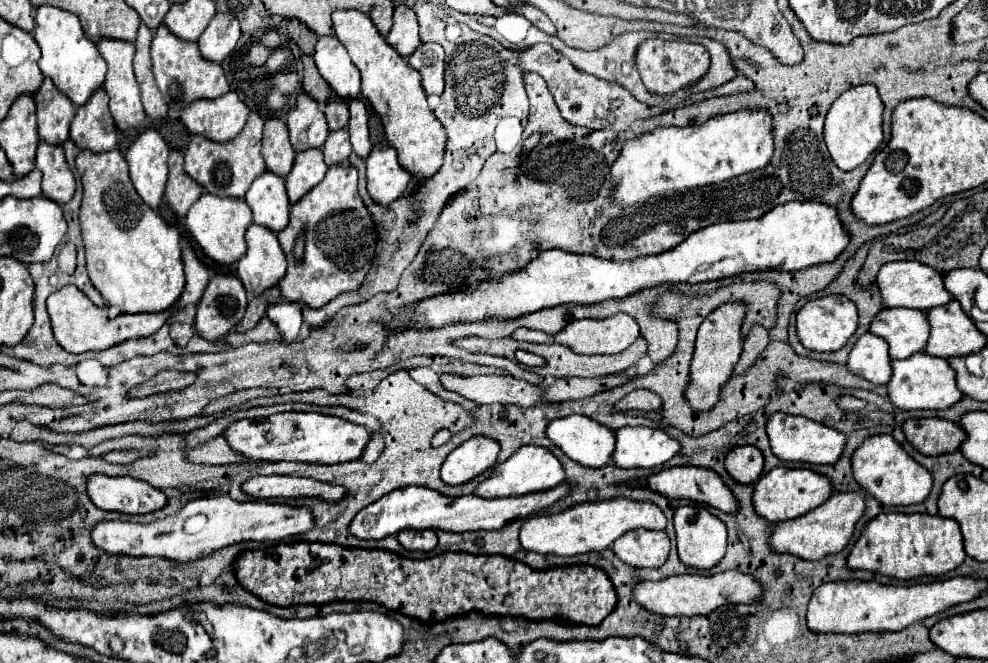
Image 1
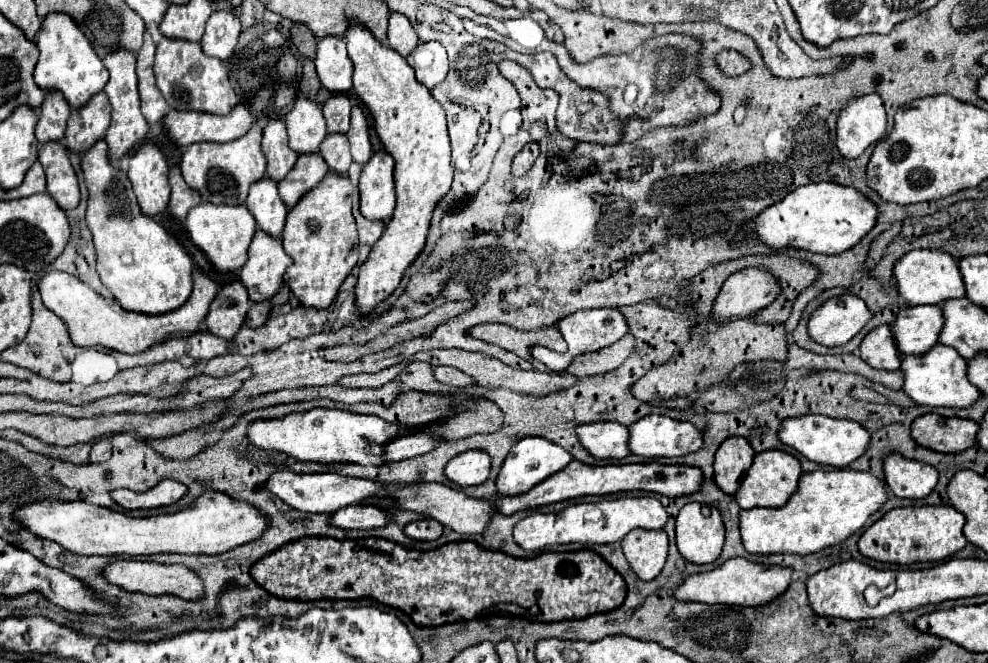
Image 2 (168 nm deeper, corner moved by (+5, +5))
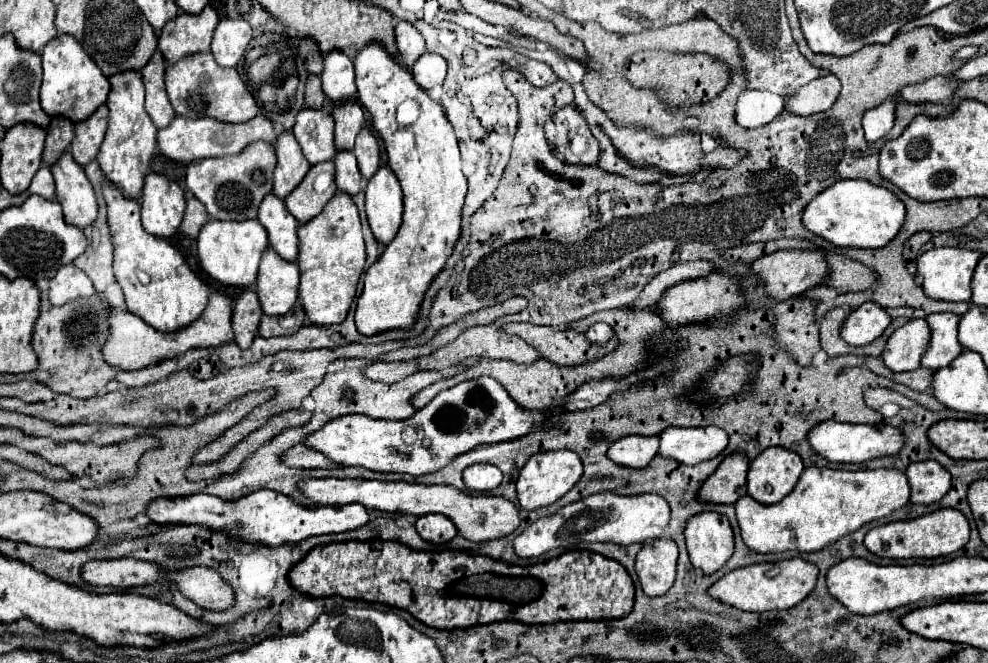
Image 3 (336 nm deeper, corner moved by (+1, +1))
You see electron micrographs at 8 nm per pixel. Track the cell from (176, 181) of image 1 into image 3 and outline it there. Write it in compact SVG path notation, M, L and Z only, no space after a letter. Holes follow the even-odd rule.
M188 198L188 206L186 206L186 214L184 214L180 230L184 234L188 234L190 238L196 238L200 234L200 228L208 220L210 220L210 216L206 214L206 208L202 206L202 202L198 202L196 198Z

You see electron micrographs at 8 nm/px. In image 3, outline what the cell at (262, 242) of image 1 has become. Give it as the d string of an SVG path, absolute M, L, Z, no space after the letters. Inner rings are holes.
M268 248L262 256L256 282L262 310L268 316L282 316L290 312L298 300L298 284L300 272L296 262L288 262Z

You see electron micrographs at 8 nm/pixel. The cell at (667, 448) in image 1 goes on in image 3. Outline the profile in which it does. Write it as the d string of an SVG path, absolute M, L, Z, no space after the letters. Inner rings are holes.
M714 426L706 428L666 428L660 436L660 456L674 458L682 464L698 464L718 456L728 446L728 434Z

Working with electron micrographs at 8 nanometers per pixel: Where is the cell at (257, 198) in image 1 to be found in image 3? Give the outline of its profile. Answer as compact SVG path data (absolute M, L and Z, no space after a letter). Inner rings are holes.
M268 194L258 210L258 220L260 224L266 228L268 238L270 238L270 246L286 260L296 260L298 256L298 220L294 220L294 216L286 210L284 202L274 196Z

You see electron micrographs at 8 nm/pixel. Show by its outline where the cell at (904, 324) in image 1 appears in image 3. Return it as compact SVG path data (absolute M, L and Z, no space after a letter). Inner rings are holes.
M944 312L944 314L930 314L926 318L932 328L930 346L926 350L926 358L922 358L922 366L930 370L938 370L948 366L958 354L964 352L964 346L958 342L958 322L960 316Z

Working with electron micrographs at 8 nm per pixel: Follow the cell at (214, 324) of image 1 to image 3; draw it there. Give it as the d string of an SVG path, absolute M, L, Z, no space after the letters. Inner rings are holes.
M246 290L240 294L240 298L236 300L234 306L234 316L232 316L232 328L234 328L234 342L240 348L250 348L256 332L258 332L258 324L262 318L262 308L260 308L260 300L256 296L256 292Z

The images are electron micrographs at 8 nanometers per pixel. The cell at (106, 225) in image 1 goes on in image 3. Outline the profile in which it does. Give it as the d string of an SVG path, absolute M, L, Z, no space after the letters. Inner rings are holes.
M106 184L108 224L114 240L114 274L122 286L128 312L140 316L160 332L176 332L200 318L208 304L208 286L190 270L182 254L162 238L150 236L140 222L140 202L124 198L120 188Z

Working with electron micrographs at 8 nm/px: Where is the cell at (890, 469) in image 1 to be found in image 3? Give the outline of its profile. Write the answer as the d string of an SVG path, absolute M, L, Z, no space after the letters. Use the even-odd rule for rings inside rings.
M934 460L910 464L906 470L906 476L912 486L910 502L914 504L934 504L942 500L942 496L952 486L950 472L946 472L944 466Z

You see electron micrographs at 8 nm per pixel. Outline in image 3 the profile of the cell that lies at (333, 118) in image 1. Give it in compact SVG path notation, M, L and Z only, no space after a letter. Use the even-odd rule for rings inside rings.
M344 102L334 108L336 150L352 150L358 132L364 126L364 110L358 102Z

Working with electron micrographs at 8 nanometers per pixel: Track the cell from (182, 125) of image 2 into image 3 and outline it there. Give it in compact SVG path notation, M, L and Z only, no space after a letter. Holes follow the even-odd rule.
M258 114L254 120L244 122L244 124L228 124L228 122L220 122L214 118L198 118L198 120L188 120L184 116L176 116L170 126L158 130L158 150L162 156L174 160L174 162L182 162L182 164L190 164L192 160L198 158L208 158L208 156L232 156L242 152L246 146L250 146L252 142L268 142L274 144L278 138L272 122Z

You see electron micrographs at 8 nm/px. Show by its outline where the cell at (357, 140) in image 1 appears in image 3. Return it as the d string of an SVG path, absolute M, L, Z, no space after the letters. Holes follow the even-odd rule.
M364 128L358 138L356 138L356 146L352 150L358 158L358 168L362 172L364 178L372 178L380 166L380 148L376 138L372 136L372 132L368 128Z

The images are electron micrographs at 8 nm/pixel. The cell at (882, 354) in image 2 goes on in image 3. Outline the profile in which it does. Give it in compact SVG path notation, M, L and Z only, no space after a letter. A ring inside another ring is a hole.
M910 320L898 328L882 354L884 364L894 372L908 372L920 366L930 342L930 326L926 320Z

